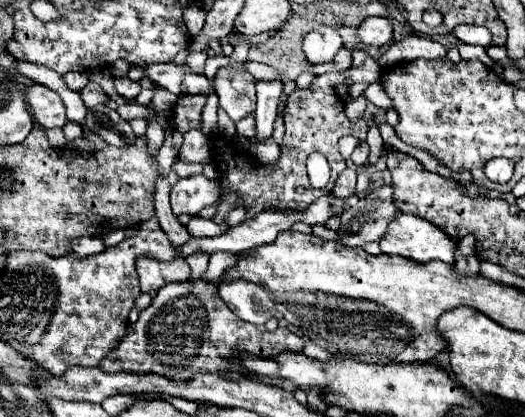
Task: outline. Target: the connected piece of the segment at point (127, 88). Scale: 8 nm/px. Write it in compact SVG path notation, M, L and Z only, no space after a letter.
M123 77L123 79L115 79L115 87L119 91L119 95L123 95L125 99L133 99L139 91L141 91L141 85L131 81L129 77Z

